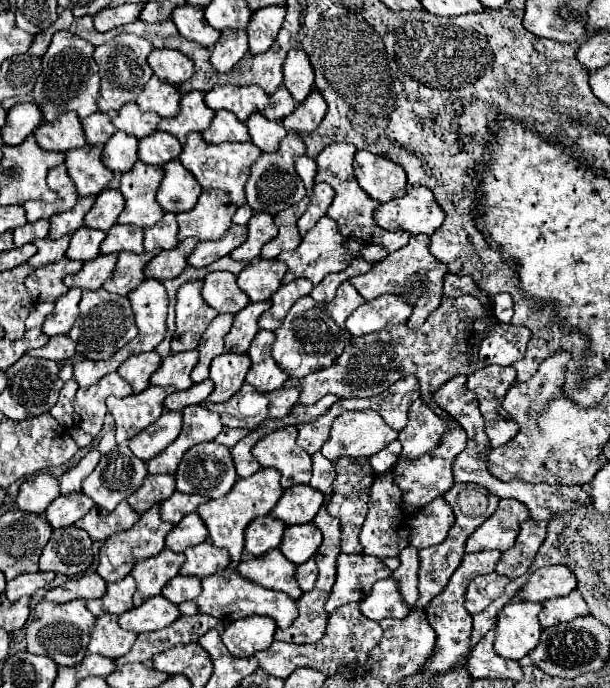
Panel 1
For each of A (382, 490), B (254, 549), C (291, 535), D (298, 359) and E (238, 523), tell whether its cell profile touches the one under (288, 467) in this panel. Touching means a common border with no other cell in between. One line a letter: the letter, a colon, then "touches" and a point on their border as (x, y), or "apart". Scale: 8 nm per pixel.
A: apart
B: apart
C: apart
D: apart
E: touches (276, 471)

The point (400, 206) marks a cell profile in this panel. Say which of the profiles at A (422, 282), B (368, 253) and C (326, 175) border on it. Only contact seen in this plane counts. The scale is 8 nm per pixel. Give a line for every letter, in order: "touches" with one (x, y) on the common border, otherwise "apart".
A: touches (422, 233)
B: apart
C: touches (386, 228)

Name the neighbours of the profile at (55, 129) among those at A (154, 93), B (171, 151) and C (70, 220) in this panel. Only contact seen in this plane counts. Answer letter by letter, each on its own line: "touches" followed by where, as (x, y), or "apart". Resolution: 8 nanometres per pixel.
A: apart
B: apart
C: apart

